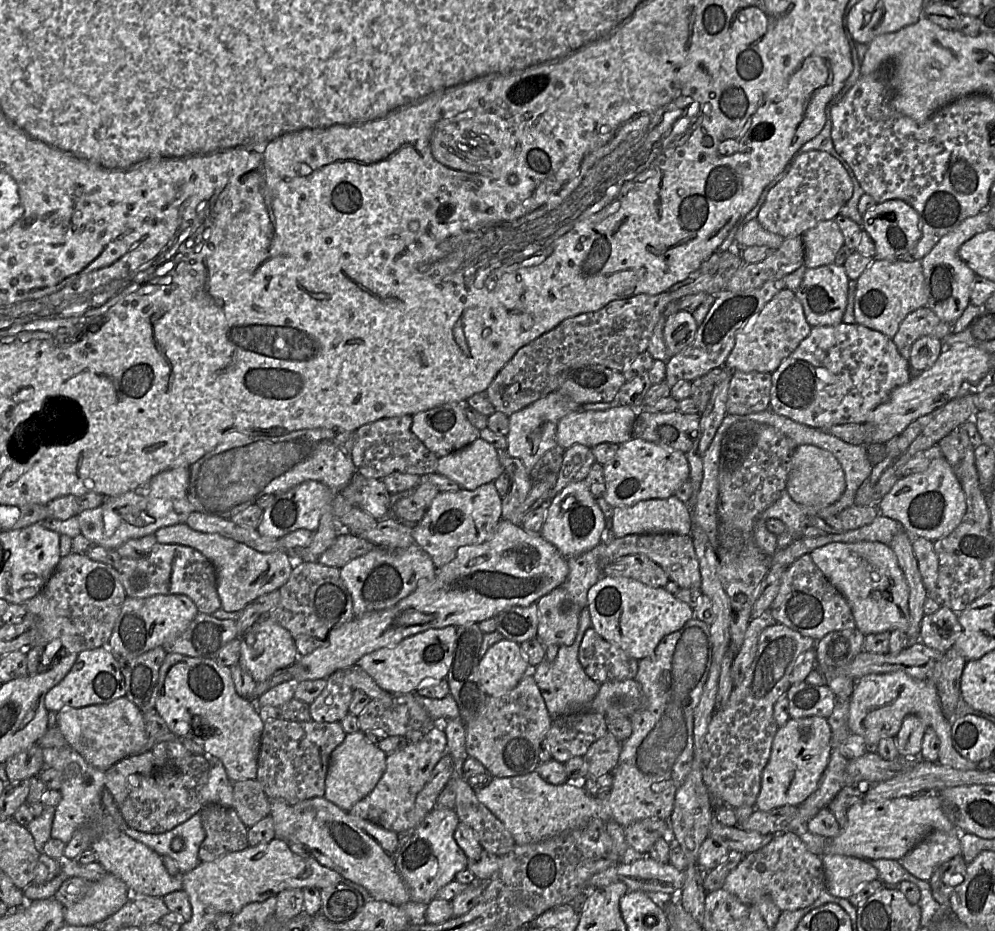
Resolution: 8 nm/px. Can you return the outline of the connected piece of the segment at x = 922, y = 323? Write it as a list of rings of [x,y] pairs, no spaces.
[[[923,306],[902,320],[892,341],[898,352],[908,360],[911,346],[918,338],[933,336],[943,340],[951,332],[951,324],[941,320],[929,307]]]

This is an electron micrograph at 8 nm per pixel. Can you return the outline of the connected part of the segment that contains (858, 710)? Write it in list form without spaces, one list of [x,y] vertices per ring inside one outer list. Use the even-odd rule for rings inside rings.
[[[903,671],[868,674],[858,680],[850,699],[848,727],[852,733],[863,737],[869,751],[875,751],[883,738],[894,737],[904,718],[914,714],[932,728],[939,740],[938,763],[958,770],[978,769],[978,763],[963,758],[951,743],[951,722],[942,714],[935,684],[930,680],[918,680]]]

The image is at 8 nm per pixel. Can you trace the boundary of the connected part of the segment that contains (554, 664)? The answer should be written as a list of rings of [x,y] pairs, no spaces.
[[[586,606],[581,610],[574,642],[569,646],[559,646],[554,661],[549,662],[544,659],[529,672],[533,675],[553,719],[569,713],[589,711],[590,703],[599,691],[600,684],[586,674],[578,659],[579,646],[586,630],[590,627],[590,613]]]

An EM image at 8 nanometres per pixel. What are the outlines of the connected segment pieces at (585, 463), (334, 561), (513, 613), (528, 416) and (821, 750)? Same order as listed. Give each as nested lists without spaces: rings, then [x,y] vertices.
[[[574,444],[565,449],[557,481],[549,493],[547,503],[572,482],[584,480],[595,463],[592,449],[583,444]]]
[[[341,534],[317,561],[326,566],[341,568],[376,548],[378,546],[364,538],[353,534]]]
[[[536,603],[530,606],[513,606],[495,616],[497,631],[505,639],[522,643],[537,637],[538,609]]]
[[[553,391],[536,400],[529,406],[518,410],[509,416],[509,432],[506,435],[506,452],[510,457],[520,459],[528,474],[539,459],[550,449],[554,448],[559,420],[574,411],[580,411],[581,405],[558,391]]]
[[[808,716],[803,718],[790,718],[784,726],[777,729],[771,746],[771,753],[761,775],[761,786],[755,808],[769,811],[784,805],[800,805],[818,787],[831,753],[831,729],[826,718],[821,716]]]

